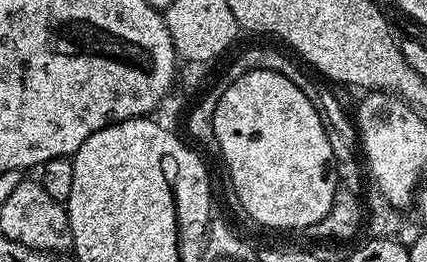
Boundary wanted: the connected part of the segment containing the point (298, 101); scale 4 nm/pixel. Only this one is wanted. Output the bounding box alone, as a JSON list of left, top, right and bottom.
[213,73,335,232]

